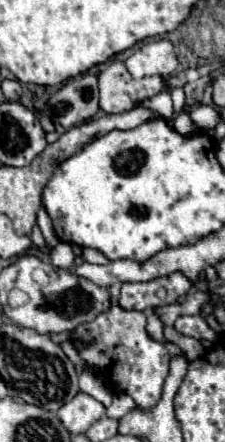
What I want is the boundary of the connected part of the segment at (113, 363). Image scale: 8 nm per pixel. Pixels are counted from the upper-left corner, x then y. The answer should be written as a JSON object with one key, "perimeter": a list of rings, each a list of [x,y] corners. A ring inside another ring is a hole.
{"perimeter":[[[112,297],[110,311],[98,315],[92,323],[80,325],[72,333],[72,337],[84,343],[84,349],[78,353],[88,367],[98,369],[114,389],[130,393],[140,409],[152,409],[162,395],[170,355],[162,343],[152,341],[148,337],[144,325],[146,325],[144,313],[126,311],[118,305],[118,299]]]}

